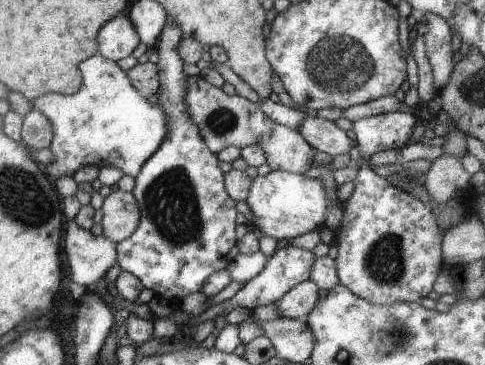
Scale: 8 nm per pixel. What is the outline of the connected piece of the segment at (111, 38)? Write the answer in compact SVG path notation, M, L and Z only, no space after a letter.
M115 16L99 30L98 53L112 61L129 56L140 38L128 16Z

